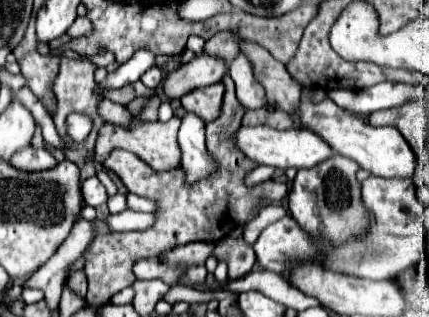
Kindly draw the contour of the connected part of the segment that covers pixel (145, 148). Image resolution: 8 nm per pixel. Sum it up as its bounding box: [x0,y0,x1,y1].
[94,117,182,171]

